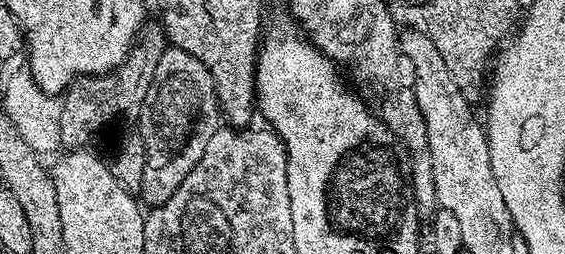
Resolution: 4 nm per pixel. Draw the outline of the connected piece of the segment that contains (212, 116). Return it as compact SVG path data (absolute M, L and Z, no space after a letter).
M169 46L162 56L145 102L137 117L137 131L145 142L145 165L140 201L149 208L164 204L201 160L210 138L221 124L216 86L208 68L188 51Z

